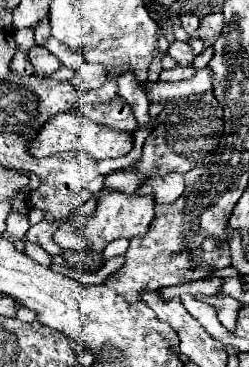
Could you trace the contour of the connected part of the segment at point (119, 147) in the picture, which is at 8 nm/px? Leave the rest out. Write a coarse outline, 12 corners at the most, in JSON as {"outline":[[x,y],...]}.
{"outline":[[80,111],[48,119],[28,153],[82,149],[96,159],[132,151],[132,135]]}

